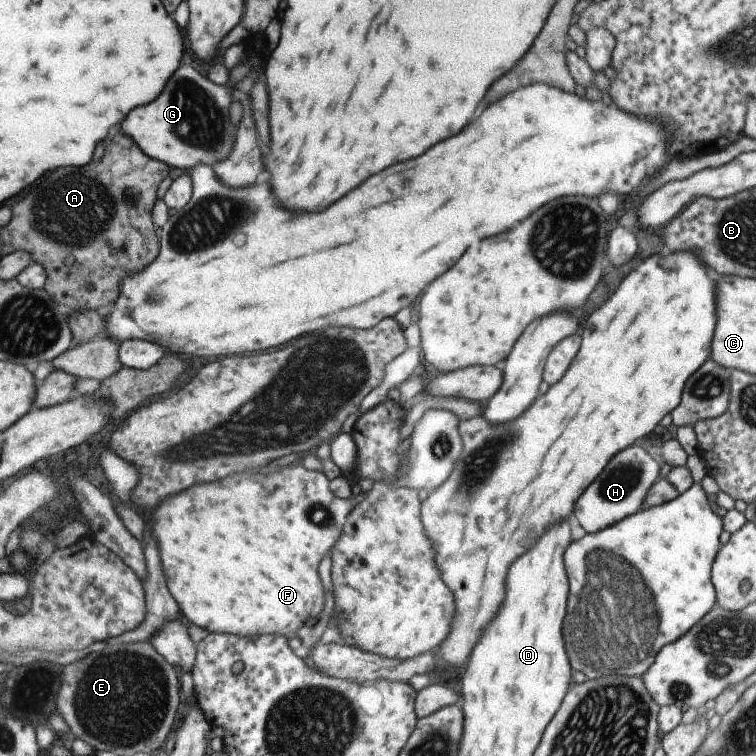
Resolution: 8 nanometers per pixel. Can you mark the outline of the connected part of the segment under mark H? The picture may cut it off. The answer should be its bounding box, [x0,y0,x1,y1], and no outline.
[573,446,659,533]

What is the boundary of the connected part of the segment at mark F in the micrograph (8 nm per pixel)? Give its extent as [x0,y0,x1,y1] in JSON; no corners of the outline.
[150,464,362,638]

